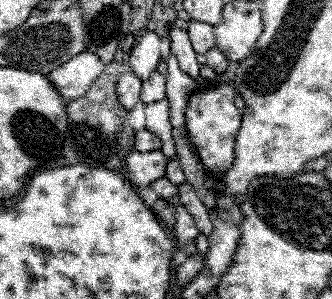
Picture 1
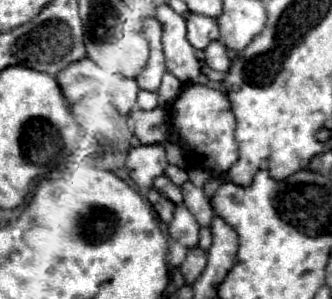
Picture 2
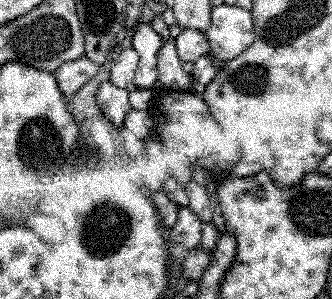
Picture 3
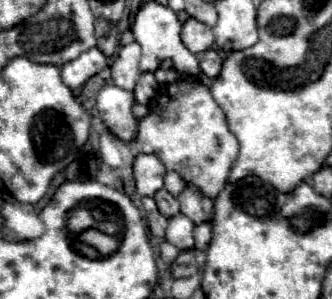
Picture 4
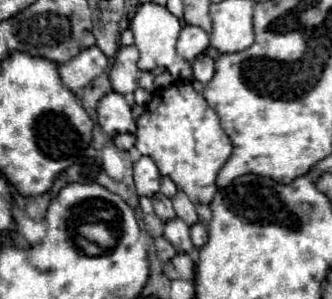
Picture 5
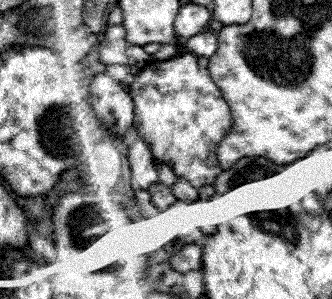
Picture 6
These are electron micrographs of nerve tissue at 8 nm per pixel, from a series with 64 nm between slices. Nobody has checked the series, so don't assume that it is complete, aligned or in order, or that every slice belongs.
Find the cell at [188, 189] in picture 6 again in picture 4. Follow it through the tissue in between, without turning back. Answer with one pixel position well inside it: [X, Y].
[191, 207]

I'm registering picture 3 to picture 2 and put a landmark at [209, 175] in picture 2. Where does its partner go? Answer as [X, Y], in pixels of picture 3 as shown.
[212, 173]

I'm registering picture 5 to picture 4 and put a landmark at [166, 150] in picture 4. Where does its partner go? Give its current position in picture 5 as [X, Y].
[161, 153]

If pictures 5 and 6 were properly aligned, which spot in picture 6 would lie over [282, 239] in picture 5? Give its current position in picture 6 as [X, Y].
[285, 253]

